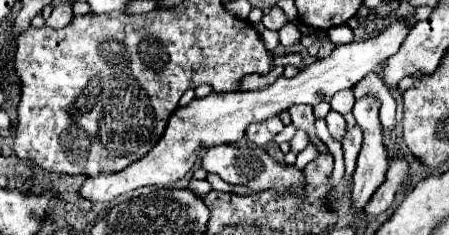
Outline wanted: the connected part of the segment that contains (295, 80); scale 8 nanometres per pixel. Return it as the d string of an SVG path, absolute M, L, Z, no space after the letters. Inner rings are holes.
M412 17L392 23L378 37L372 37L372 39L366 39L360 43L340 45L326 59L320 59L320 61L308 65L296 77L292 77L292 79L278 77L270 87L266 87L262 91L212 93L204 99L194 99L188 107L178 107L172 113L162 139L152 147L152 151L148 151L148 155L144 155L144 159L128 165L124 171L116 171L110 175L98 175L98 177L86 177L86 181L78 189L78 195L88 201L114 201L118 195L126 195L138 187L146 187L146 185L164 187L168 183L182 179L184 173L188 173L194 167L202 149L208 149L214 145L236 143L238 139L244 137L244 131L250 123L258 123L272 115L280 115L282 111L286 111L298 103L302 103L302 105L316 105L320 101L330 103L334 93L354 87L370 71L378 69L384 59L398 53L410 27L412 27Z

